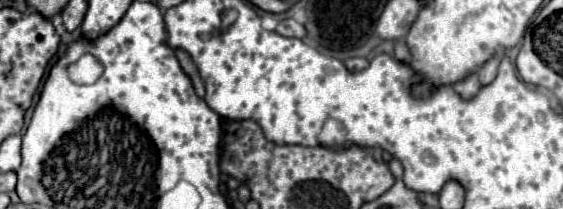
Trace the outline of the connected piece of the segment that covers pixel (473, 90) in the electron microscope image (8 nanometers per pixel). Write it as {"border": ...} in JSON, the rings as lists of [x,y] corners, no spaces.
{"border":[[[470,74],[464,82],[458,82],[458,84],[454,86],[454,90],[456,90],[456,92],[458,92],[458,96],[460,96],[460,98],[464,98],[464,100],[474,98],[474,96],[478,94],[478,90],[480,90],[478,76],[476,76],[476,74]]]}

